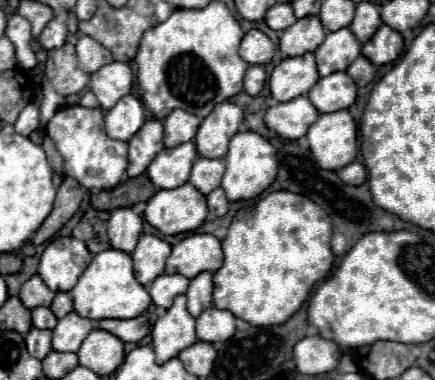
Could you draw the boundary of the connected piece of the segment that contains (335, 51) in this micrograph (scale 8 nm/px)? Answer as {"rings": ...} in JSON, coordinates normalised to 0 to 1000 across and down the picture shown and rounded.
{"rings":[[[779,76],[747,97],[747,108],[724,134],[729,182],[738,203],[752,203],[770,187],[793,187],[807,161],[816,161],[830,145],[830,118],[816,108],[816,92],[807,76]]]}

